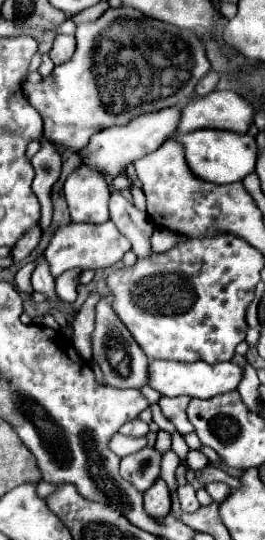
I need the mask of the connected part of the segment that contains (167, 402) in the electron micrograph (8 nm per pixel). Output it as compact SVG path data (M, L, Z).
M161 397L161 399L157 401L159 407L161 407L161 411L163 411L163 415L175 425L175 429L177 429L181 435L193 431L191 423L189 423L189 419L187 419L187 413L185 413L189 401L191 401L189 397Z

